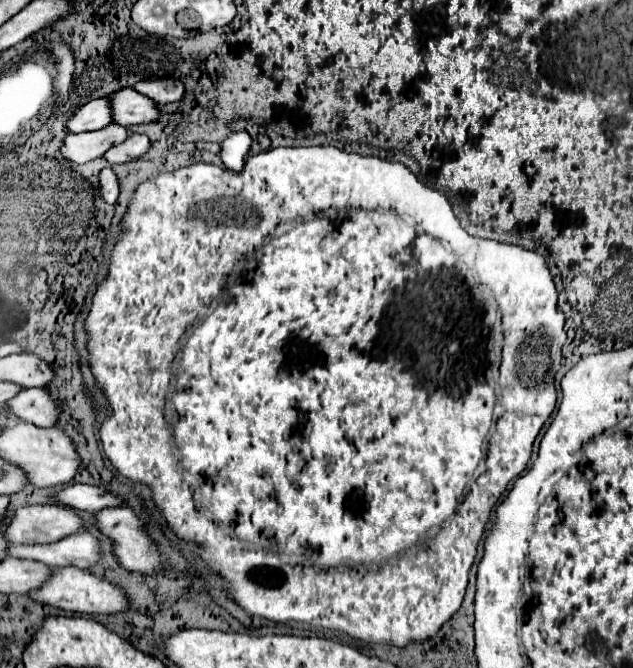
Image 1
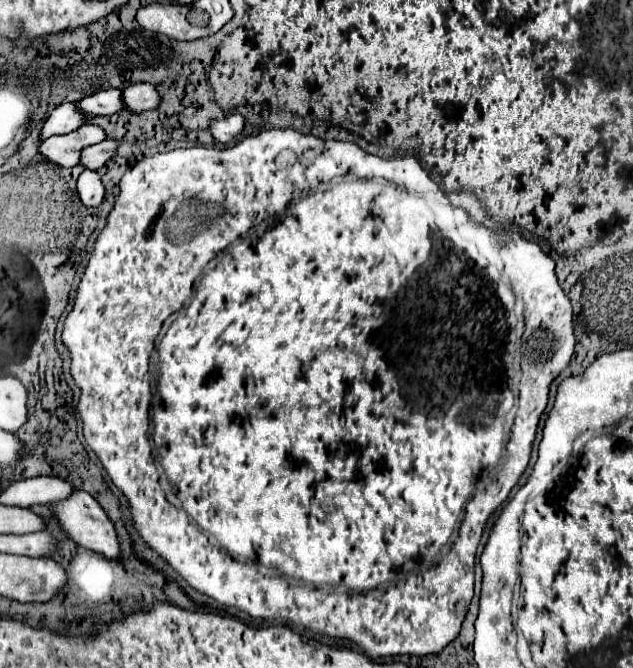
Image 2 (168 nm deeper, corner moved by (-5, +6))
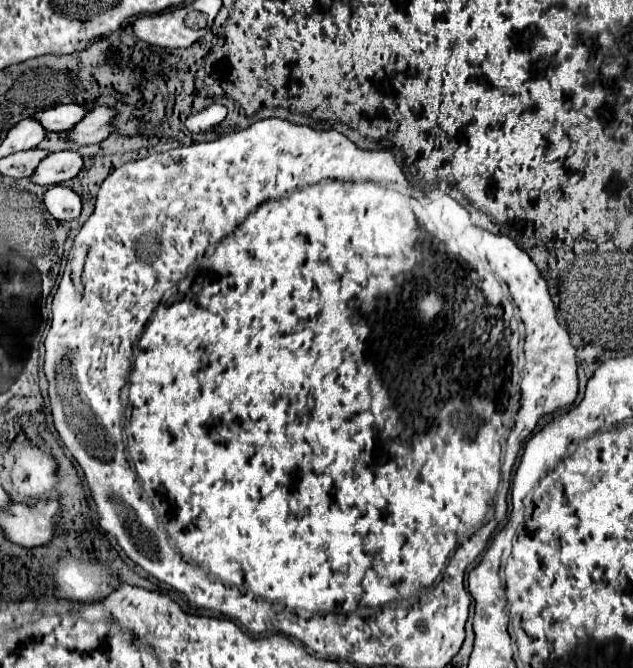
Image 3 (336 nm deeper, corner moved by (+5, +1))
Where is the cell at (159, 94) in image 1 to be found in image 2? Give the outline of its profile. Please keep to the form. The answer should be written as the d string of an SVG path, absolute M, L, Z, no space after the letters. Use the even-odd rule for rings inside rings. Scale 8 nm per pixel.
M131 84L123 88L123 106L131 114L141 114L143 110L153 110L159 104L159 94L153 84Z

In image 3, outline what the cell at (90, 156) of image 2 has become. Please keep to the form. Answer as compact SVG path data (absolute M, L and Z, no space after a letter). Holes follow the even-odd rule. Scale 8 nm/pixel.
M77 151L49 153L41 161L31 179L39 185L55 185L73 179L81 171L81 167L83 167L83 155Z

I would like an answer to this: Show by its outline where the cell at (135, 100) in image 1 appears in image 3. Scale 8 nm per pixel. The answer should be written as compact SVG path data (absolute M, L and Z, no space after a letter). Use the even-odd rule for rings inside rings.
M57 105L51 109L39 111L33 117L37 117L47 131L65 131L77 125L77 121L81 121L87 111L91 109L83 105Z

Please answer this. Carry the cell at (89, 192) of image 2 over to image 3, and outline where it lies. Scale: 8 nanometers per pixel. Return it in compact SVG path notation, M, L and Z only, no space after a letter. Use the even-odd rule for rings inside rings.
M53 185L45 193L45 207L57 221L69 221L77 219L81 213L81 197L63 185Z

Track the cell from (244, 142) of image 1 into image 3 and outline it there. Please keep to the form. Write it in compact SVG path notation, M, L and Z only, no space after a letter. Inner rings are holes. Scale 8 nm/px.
M219 103L203 109L201 113L195 113L191 115L187 121L185 121L185 127L191 131L191 133L203 133L203 131L209 131L213 129L215 125L219 125L227 115L227 109Z

